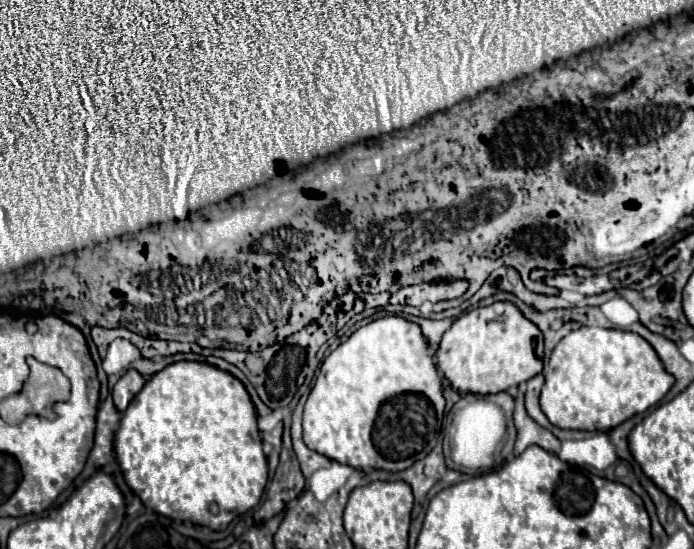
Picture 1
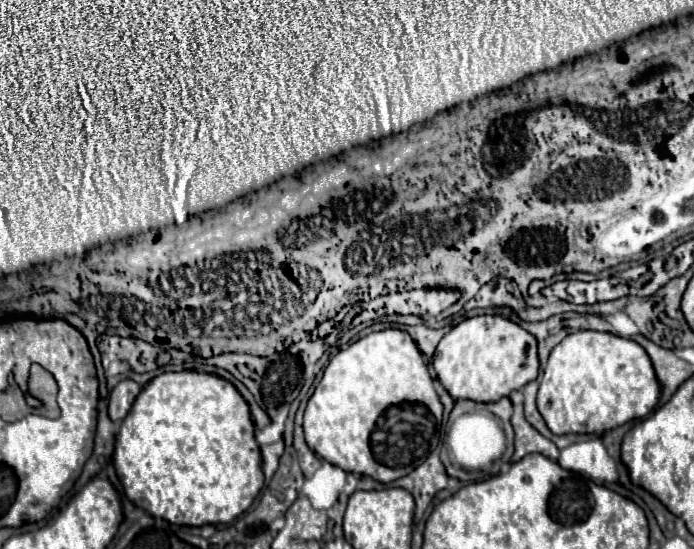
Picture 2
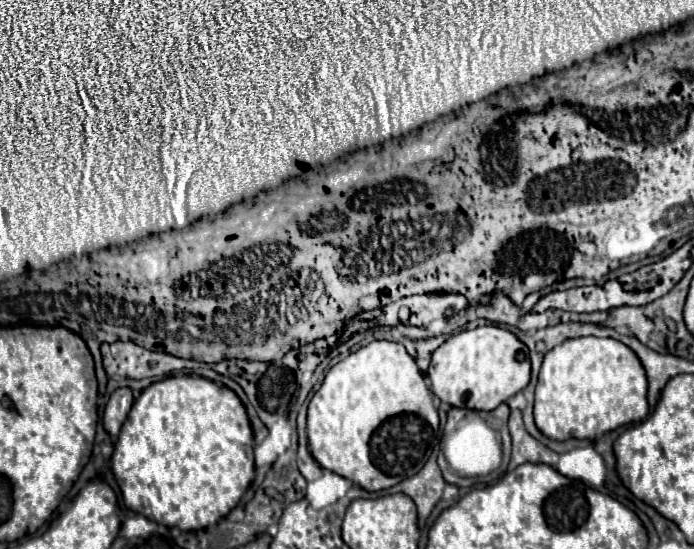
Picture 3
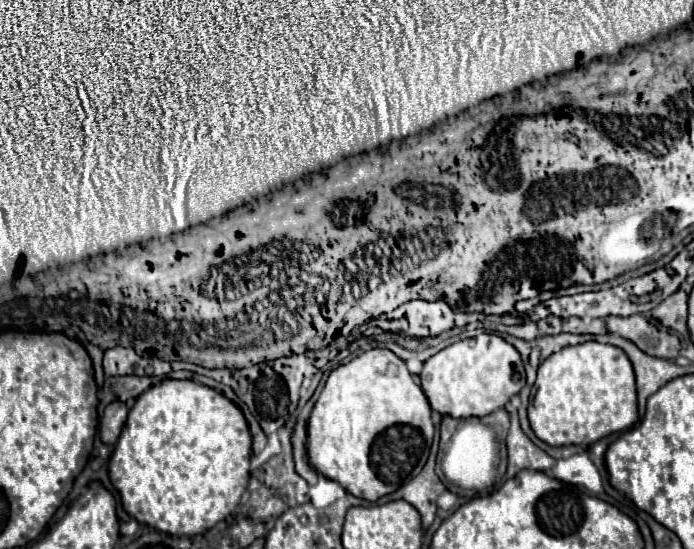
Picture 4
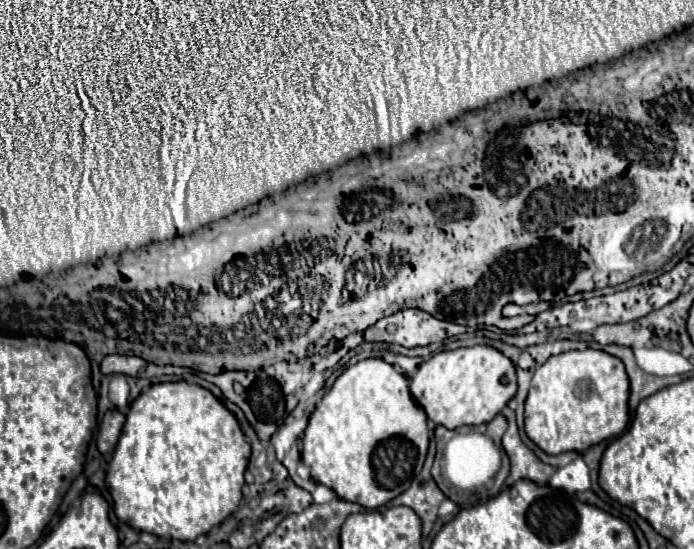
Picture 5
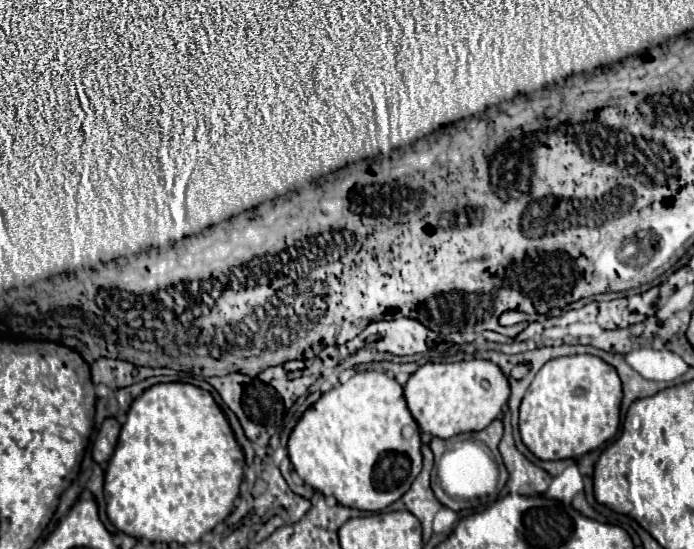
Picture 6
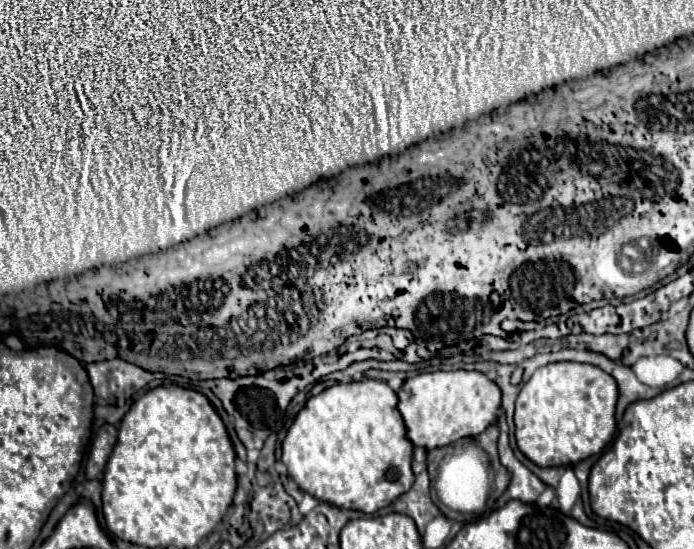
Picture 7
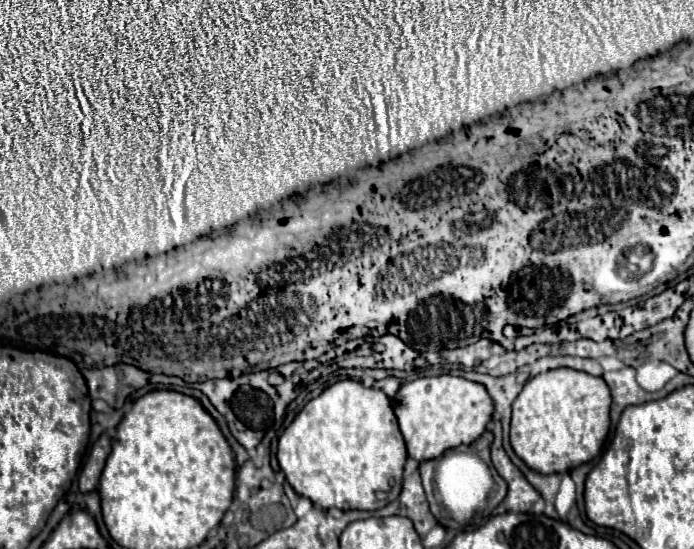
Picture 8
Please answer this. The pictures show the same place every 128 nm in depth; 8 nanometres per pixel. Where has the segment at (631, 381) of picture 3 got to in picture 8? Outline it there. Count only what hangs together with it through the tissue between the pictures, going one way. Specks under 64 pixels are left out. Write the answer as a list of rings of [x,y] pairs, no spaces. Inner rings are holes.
[[[570,368],[534,376],[512,404],[510,444],[534,472],[570,472],[598,456],[610,428],[610,390],[602,378]]]

